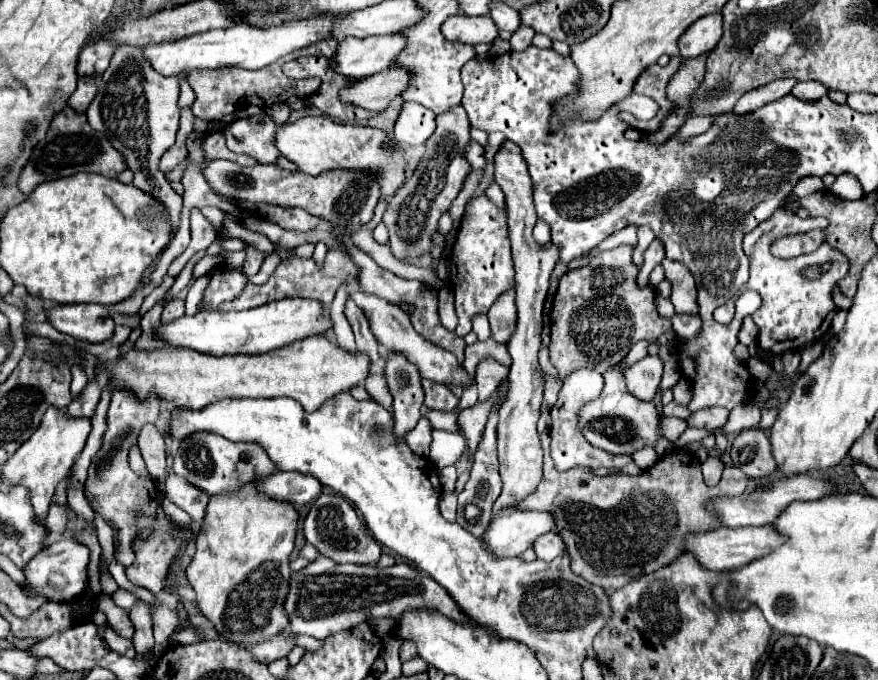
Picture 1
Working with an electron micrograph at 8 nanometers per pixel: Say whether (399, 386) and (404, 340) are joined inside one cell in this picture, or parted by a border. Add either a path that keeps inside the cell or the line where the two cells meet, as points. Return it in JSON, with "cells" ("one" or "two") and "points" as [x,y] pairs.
{"cells":"two","points":[[382,352],[390,351],[404,355],[406,358],[408,358],[408,360],[411,360],[413,363],[415,363],[423,379]]}

